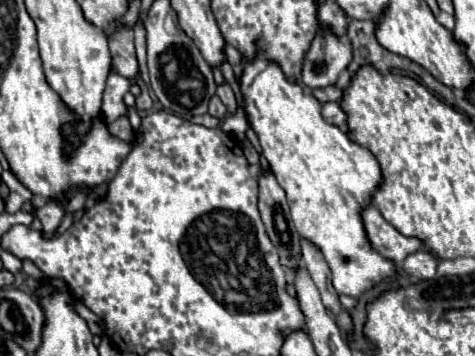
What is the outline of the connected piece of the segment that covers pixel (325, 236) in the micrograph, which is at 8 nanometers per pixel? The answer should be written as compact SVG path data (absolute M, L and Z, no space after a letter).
M261 53L253 61L245 61L245 71L239 85L243 91L249 123L261 141L261 155L269 161L277 183L287 193L291 219L301 237L323 253L333 273L333 285L337 293L359 297L381 281L393 281L397 275L395 263L371 247L361 219L363 209L371 203L373 195L381 187L381 169L377 159L365 147L351 141L339 127L325 123L321 117L321 103L313 95L305 95L299 83L289 83L281 67L263 59Z

